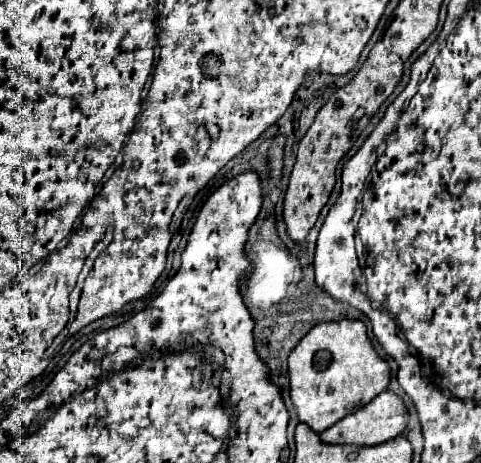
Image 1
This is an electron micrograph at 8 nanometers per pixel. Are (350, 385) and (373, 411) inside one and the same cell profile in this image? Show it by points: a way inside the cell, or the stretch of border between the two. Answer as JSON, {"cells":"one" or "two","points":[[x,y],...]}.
{"cells":"two","points":[[319,433],[324,432],[330,426],[336,425],[342,418],[363,408],[376,396],[387,391]]}

